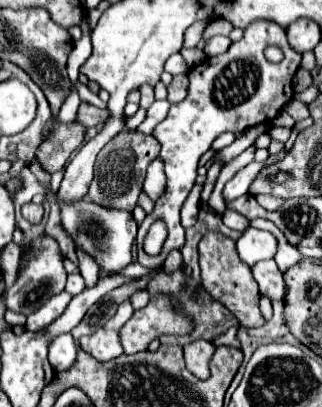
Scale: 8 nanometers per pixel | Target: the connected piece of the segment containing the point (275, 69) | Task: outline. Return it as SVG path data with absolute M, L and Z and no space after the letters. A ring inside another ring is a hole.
M256 21L244 29L244 37L230 45L230 49L222 55L208 57L204 63L190 69L190 87L188 95L182 103L172 105L168 117L154 129L154 137L160 141L162 151L160 157L166 163L168 187L166 193L156 201L152 215L146 215L144 223L138 229L138 263L142 267L160 265L170 249L180 249L184 245L184 227L180 223L180 207L196 181L196 169L200 157L210 151L212 141L226 133L242 133L252 125L270 123L282 107L292 99L292 77L300 67L302 55L292 51L286 41L286 31L270 21ZM276 45L282 49L284 59L280 63L270 63L264 55L264 49ZM164 221L168 229L168 237L162 245L160 255L148 255L144 251L144 237L152 223Z

